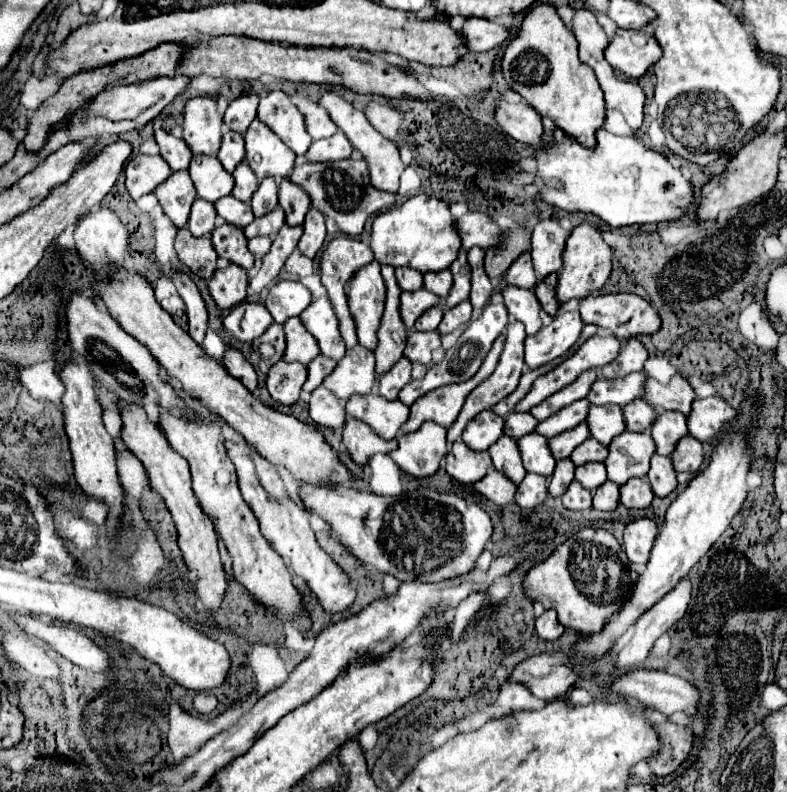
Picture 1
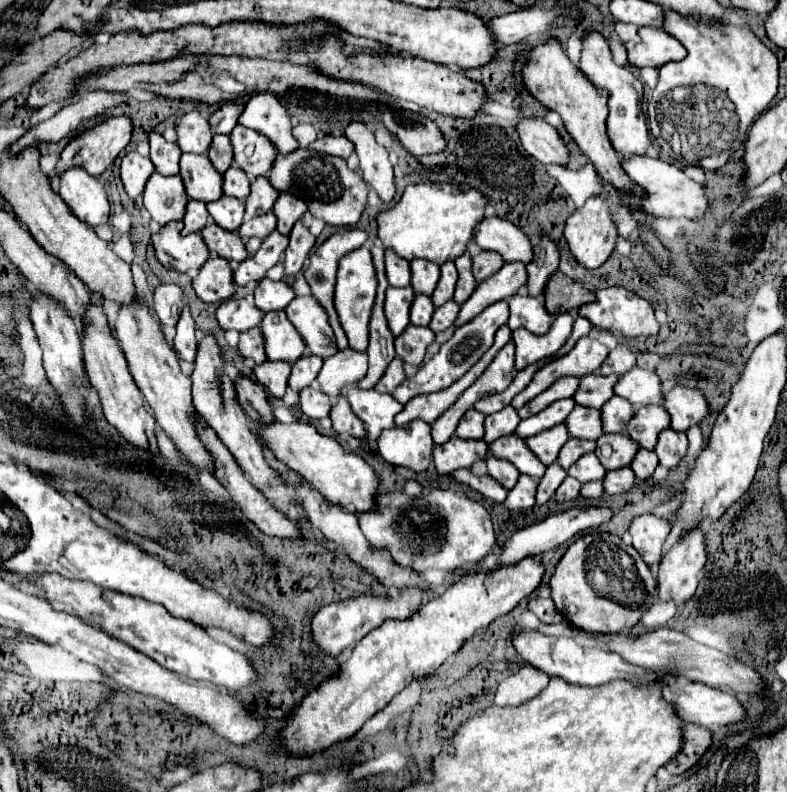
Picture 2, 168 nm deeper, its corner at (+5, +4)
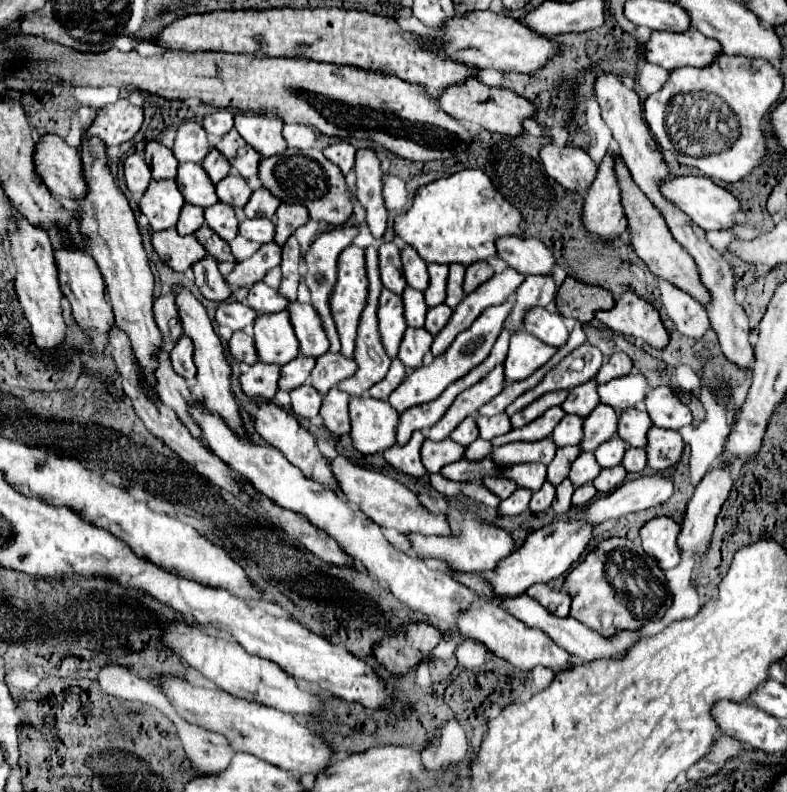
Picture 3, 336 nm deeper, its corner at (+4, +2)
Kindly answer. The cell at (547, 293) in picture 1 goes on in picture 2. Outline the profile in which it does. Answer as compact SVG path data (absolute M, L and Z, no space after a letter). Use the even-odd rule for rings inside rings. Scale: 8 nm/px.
M555 272L555 276L551 276L547 284L547 292L545 292L547 312L561 314L589 302L595 302L595 294L591 290L583 288L579 282L573 282L563 272Z

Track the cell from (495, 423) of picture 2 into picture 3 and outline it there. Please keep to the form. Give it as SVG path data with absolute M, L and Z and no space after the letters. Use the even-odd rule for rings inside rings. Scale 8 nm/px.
M496 414L496 416L490 416L490 418L488 416L476 416L476 424L478 424L478 430L480 430L480 438L488 440L488 442L492 438L512 430L508 414Z

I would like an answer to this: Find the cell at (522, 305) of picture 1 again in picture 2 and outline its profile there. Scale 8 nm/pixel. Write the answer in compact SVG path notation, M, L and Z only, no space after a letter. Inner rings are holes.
M515 294L509 300L511 306L511 316L509 316L509 328L517 330L517 328L525 328L537 336L547 334L547 330L551 328L553 316L545 310L545 306L541 304L541 300L531 298L531 296L519 296Z

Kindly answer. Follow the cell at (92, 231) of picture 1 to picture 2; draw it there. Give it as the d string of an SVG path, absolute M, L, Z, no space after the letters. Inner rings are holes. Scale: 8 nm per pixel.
M73 166L59 176L59 182L59 196L75 214L81 216L81 220L85 220L89 226L105 224L109 220L107 194L97 176Z

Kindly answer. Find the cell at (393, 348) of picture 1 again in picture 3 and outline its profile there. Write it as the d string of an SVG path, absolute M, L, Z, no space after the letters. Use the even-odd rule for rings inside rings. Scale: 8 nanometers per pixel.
M374 246L366 248L366 270L368 270L368 304L362 312L360 318L360 326L358 326L358 340L356 340L356 352L354 352L354 360L358 362L358 372L352 378L346 378L338 384L340 390L348 392L350 396L364 396L376 382L380 382L388 368L390 368L390 358L382 346L382 338L380 338L380 330L378 330L378 318L376 318L376 310L378 310L378 298L382 292L382 282L380 282L380 270L378 270L378 250Z

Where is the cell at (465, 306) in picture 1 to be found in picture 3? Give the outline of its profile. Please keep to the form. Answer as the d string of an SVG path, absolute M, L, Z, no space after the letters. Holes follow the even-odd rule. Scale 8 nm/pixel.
M440 304L440 306L434 306L434 308L428 308L428 314L426 314L426 330L436 336L450 320L452 316L452 308L446 306L446 304Z

